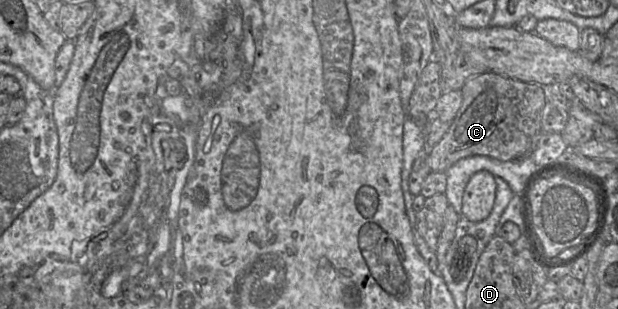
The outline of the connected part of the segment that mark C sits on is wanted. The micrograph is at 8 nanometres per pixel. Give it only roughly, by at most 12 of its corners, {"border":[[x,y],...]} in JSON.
{"border":[[468,79],[433,172],[470,156],[529,156],[542,132],[538,84]]}

